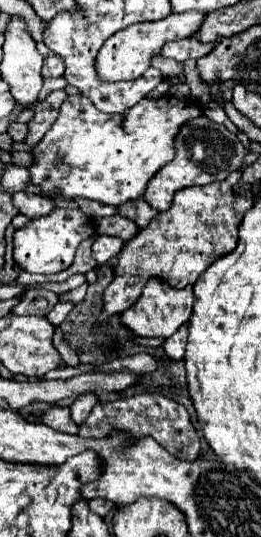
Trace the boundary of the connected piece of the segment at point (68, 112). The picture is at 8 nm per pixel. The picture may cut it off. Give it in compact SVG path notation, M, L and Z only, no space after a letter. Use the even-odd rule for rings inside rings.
M85 95L67 97L59 109L57 121L31 151L35 161L31 167L27 167L31 173L31 183L37 185L45 197L65 199L65 201L83 197L117 207L125 201L137 199L143 195L149 179L159 171L159 167L163 167L173 159L175 155L173 137L179 131L179 127L199 113L201 111L193 101L177 99L171 95L159 99L141 99L127 113L117 113L117 115L101 113Z

